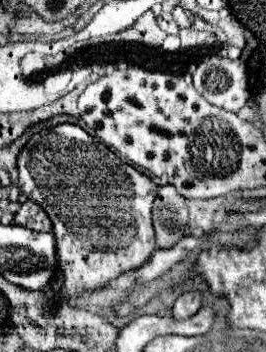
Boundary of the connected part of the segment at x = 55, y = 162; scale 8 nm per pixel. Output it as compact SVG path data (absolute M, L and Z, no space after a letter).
M64 123L64 125L56 125L56 127L50 127L50 129L42 129L40 133L32 135L32 139L24 145L24 149L20 151L20 157L18 157L18 173L20 173L20 179L18 179L18 187L22 193L26 193L28 197L32 197L42 209L46 209L48 217L52 219L54 223L54 233L56 233L56 243L58 243L58 281L52 285L56 291L62 289L64 293L68 295L80 295L84 289L98 289L98 287L104 287L110 279L116 279L120 273L124 271L130 271L130 269L136 269L140 265L144 265L152 251L156 249L156 243L154 243L154 229L152 229L152 203L158 195L158 185L144 173L140 173L138 169L134 169L132 165L124 163L114 151L110 151L104 143L96 141L94 137L90 137L82 127L78 125L72 125L72 123Z

